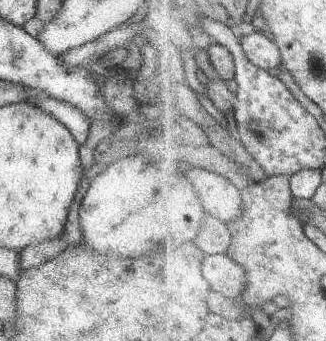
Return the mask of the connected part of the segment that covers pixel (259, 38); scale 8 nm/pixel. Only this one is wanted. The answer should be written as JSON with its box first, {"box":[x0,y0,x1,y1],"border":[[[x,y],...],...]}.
{"box":[240,31,283,72],"border":[[[254,31],[240,40],[245,54],[257,67],[276,72],[283,64],[282,54],[274,39],[266,32]]]}

